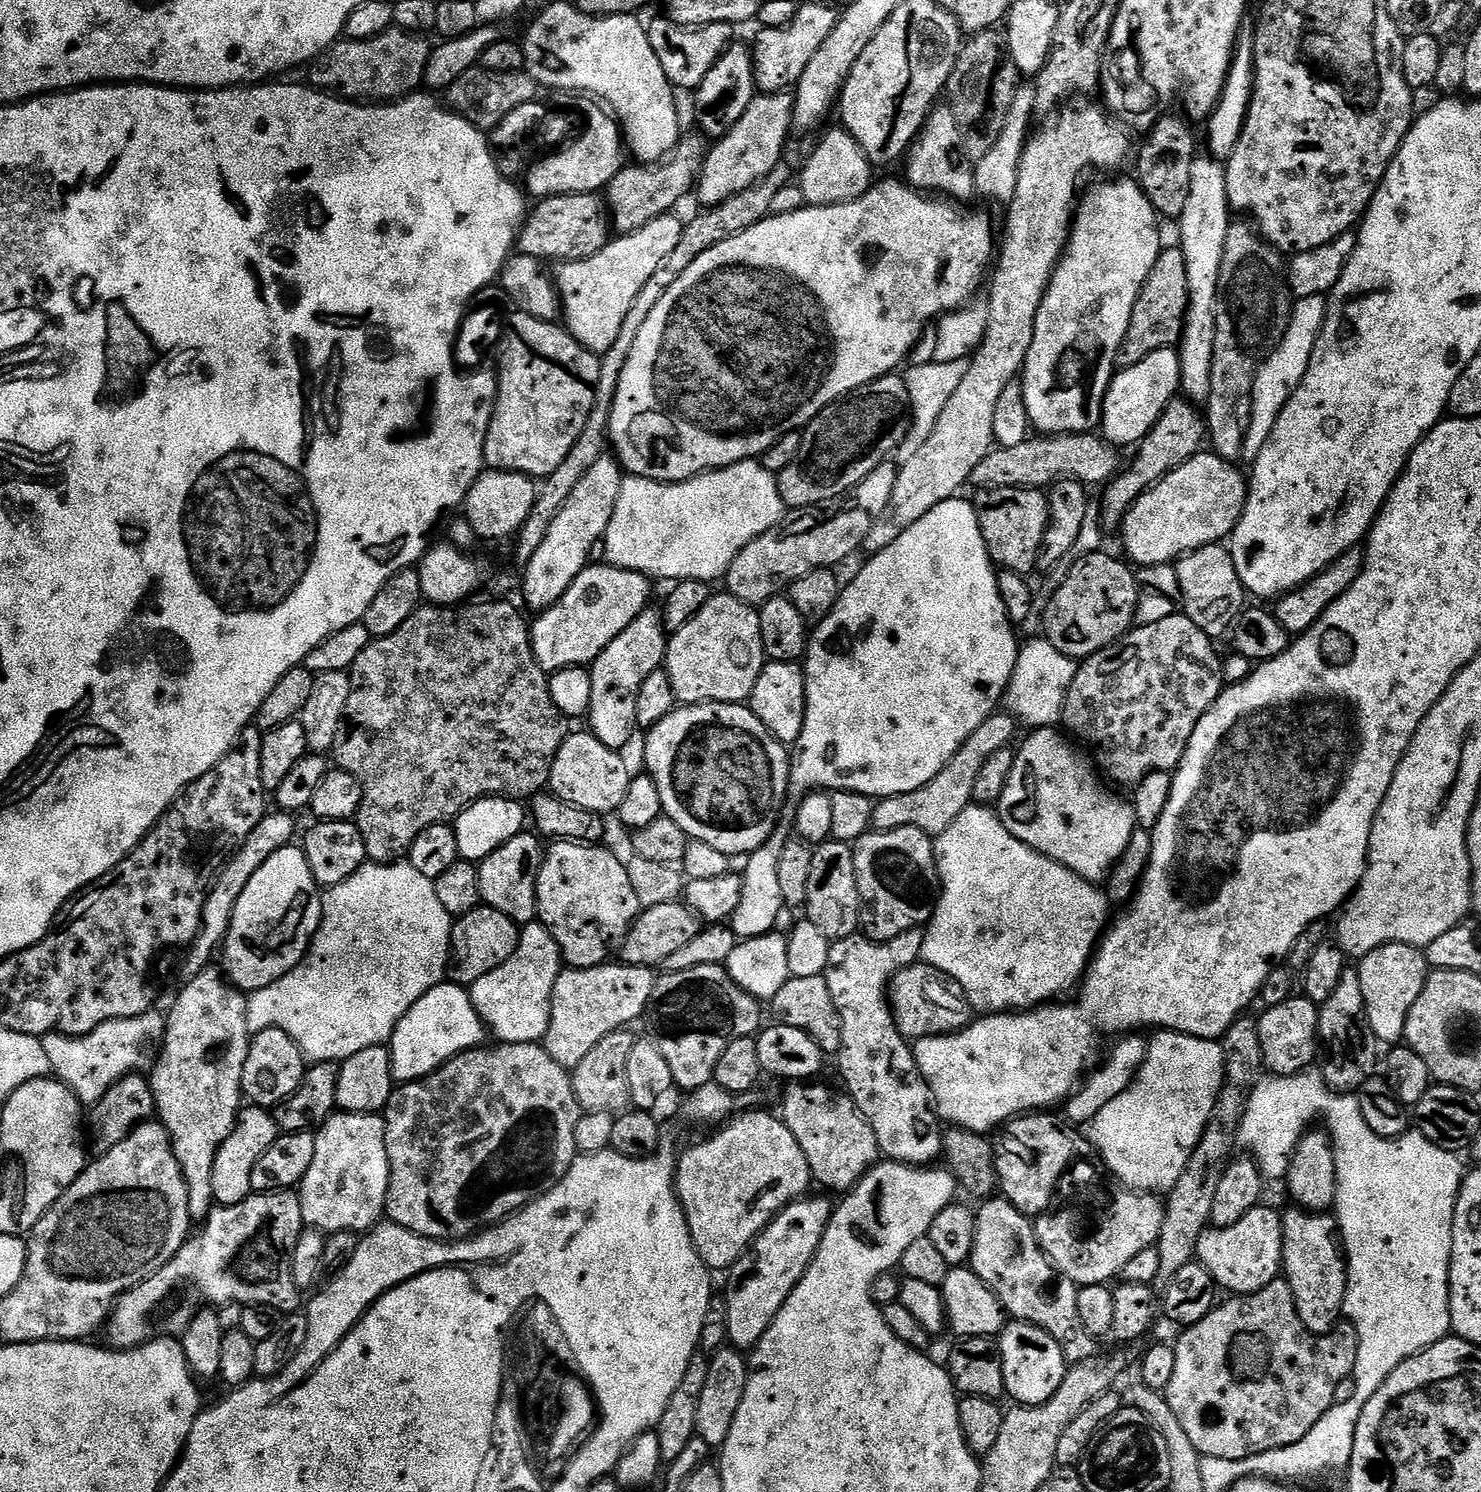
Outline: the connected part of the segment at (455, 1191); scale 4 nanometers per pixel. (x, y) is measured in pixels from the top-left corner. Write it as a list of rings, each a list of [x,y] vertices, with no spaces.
[[[493,1043],[493,1048],[481,1046],[471,1048],[468,1052],[458,1054],[438,1070],[421,1080],[410,1080],[393,1087],[390,1102],[382,1113],[384,1117],[384,1133],[386,1134],[386,1158],[390,1162],[390,1182],[384,1210],[387,1219],[393,1224],[402,1226],[414,1234],[424,1236],[428,1240],[455,1242],[467,1240],[494,1224],[501,1224],[515,1212],[521,1212],[530,1202],[539,1196],[545,1196],[554,1186],[562,1182],[562,1178],[576,1161],[577,1151],[574,1146],[574,1126],[578,1126],[578,1118],[582,1109],[572,1089],[572,1078],[569,1069],[558,1066],[554,1058],[544,1049],[543,1043],[535,1044],[501,1044]]]

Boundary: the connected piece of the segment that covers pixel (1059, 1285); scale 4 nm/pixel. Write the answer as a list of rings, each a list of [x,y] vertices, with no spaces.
[[[989,1198],[979,1205],[970,1267],[973,1274],[982,1278],[984,1285],[996,1295],[998,1302],[1002,1302],[1005,1313],[1012,1320],[1025,1320],[1027,1324],[1046,1330],[1046,1334],[1062,1346],[1062,1354],[1069,1365],[1081,1364],[1098,1355],[1097,1337],[1092,1336],[1090,1330],[1082,1326],[1082,1318],[1078,1318],[1078,1286],[1049,1262],[1047,1254],[1040,1248],[1033,1221],[1022,1215],[1008,1200]]]

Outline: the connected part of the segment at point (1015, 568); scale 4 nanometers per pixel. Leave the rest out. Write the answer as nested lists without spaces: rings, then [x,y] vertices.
[[[989,488],[975,493],[974,507],[978,526],[982,530],[984,551],[997,569],[1005,572],[1028,574],[1037,567],[1040,559],[1040,548],[1044,545],[1044,535],[1048,525],[1048,498],[1038,488]]]

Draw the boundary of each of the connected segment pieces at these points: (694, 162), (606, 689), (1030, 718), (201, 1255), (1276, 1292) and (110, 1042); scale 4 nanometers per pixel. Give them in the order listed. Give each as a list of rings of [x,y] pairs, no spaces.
[[[699,131],[681,135],[676,149],[663,160],[654,164],[633,163],[625,166],[609,182],[606,189],[606,207],[610,213],[610,224],[619,235],[628,236],[632,232],[640,232],[642,226],[654,222],[654,218],[669,215],[672,208],[687,192],[695,189],[700,168],[708,154],[710,144]]]
[[[649,606],[590,665],[592,688],[586,723],[592,735],[598,738],[598,742],[602,742],[602,746],[624,750],[631,742],[632,735],[637,735],[638,690],[642,690],[642,682],[646,682],[646,677],[662,667],[667,652],[668,636],[664,630],[661,609]]]
[[[1043,638],[1037,640],[1028,640],[1019,645],[1020,653],[1014,662],[1014,674],[1008,683],[1008,689],[1004,691],[1002,701],[1003,711],[1010,716],[1015,716],[1021,725],[1024,724],[1028,730],[1037,728],[1051,728],[1061,723],[1064,714],[1064,699],[1070,690],[1070,682],[1074,682],[1074,674],[1076,673],[1077,661],[1071,660],[1066,654],[1062,654],[1062,650],[1054,650],[1054,646],[1050,646],[1050,642]]]
[[[292,1190],[253,1194],[237,1204],[213,1207],[200,1236],[188,1239],[176,1257],[150,1279],[121,1294],[106,1321],[107,1347],[138,1348],[149,1340],[183,1333],[193,1313],[172,1304],[172,1287],[180,1283],[192,1292],[200,1291],[212,1306],[261,1304],[274,1306],[281,1314],[299,1313],[302,1292],[294,1282],[292,1255],[305,1227],[300,1197]]]
[[[1283,1278],[1270,1282],[1270,1286],[1262,1286],[1262,1290],[1249,1296],[1233,1295],[1228,1298],[1225,1304],[1224,1301],[1217,1303],[1216,1307],[1210,1310],[1210,1314],[1206,1314],[1206,1318],[1202,1318],[1202,1322],[1187,1325],[1181,1332],[1184,1333],[1177,1340],[1174,1340],[1176,1350],[1174,1375],[1170,1377],[1170,1386],[1166,1395],[1170,1402],[1170,1410],[1174,1410],[1178,1422],[1182,1422],[1182,1430],[1186,1430],[1190,1442],[1194,1442],[1194,1446],[1201,1456],[1209,1456],[1210,1458],[1241,1460],[1242,1458],[1250,1458],[1254,1454],[1262,1454],[1275,1448],[1290,1446],[1294,1442],[1302,1442],[1302,1438],[1306,1438],[1306,1434],[1310,1434],[1314,1422],[1318,1422],[1318,1418],[1322,1418],[1322,1414],[1326,1414],[1326,1410],[1330,1410],[1332,1405],[1336,1403],[1335,1394],[1338,1386],[1343,1380],[1351,1377],[1354,1362],[1358,1358],[1358,1338],[1354,1326],[1344,1322],[1324,1336],[1315,1336],[1313,1332],[1306,1330],[1302,1318],[1298,1318],[1298,1310],[1294,1306],[1294,1294],[1290,1290],[1287,1280]]]
[[[153,1008],[134,1018],[111,1019],[88,1035],[66,1036],[52,1033],[41,1037],[41,1040],[46,1058],[50,1061],[51,1075],[67,1085],[83,1105],[91,1106],[105,1096],[114,1082],[137,1071],[136,1064],[144,1046],[152,1040],[159,1041],[166,1028],[165,1013]]]

